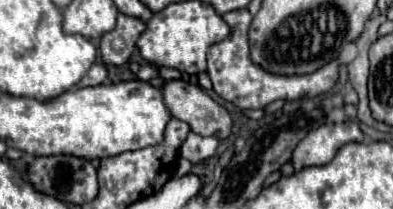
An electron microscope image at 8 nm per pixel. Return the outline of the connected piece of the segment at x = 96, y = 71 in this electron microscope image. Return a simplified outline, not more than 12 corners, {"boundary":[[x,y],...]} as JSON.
{"boundary":[[93,65],[77,87],[101,85],[107,79],[105,65]]}

